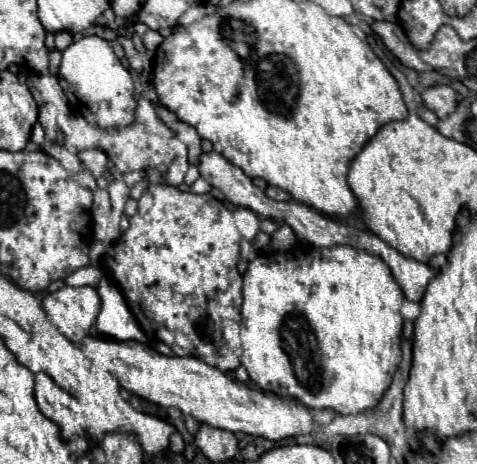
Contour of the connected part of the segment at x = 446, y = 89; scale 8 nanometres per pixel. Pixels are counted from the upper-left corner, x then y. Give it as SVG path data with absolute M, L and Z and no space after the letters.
M430 86L422 92L422 100L442 120L444 116L450 116L456 110L458 92L452 86Z

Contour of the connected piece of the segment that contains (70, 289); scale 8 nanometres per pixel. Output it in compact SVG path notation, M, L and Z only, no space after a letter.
M62 286L44 296L44 312L72 342L82 342L100 312L100 296L90 286Z

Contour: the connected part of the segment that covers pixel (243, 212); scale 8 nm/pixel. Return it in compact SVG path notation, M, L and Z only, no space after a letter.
M238 208L238 210L234 210L232 212L232 216L234 216L234 224L236 224L236 228L244 234L244 232L248 232L250 230L250 226L254 226L254 212L250 212L250 210L246 210L246 208Z

